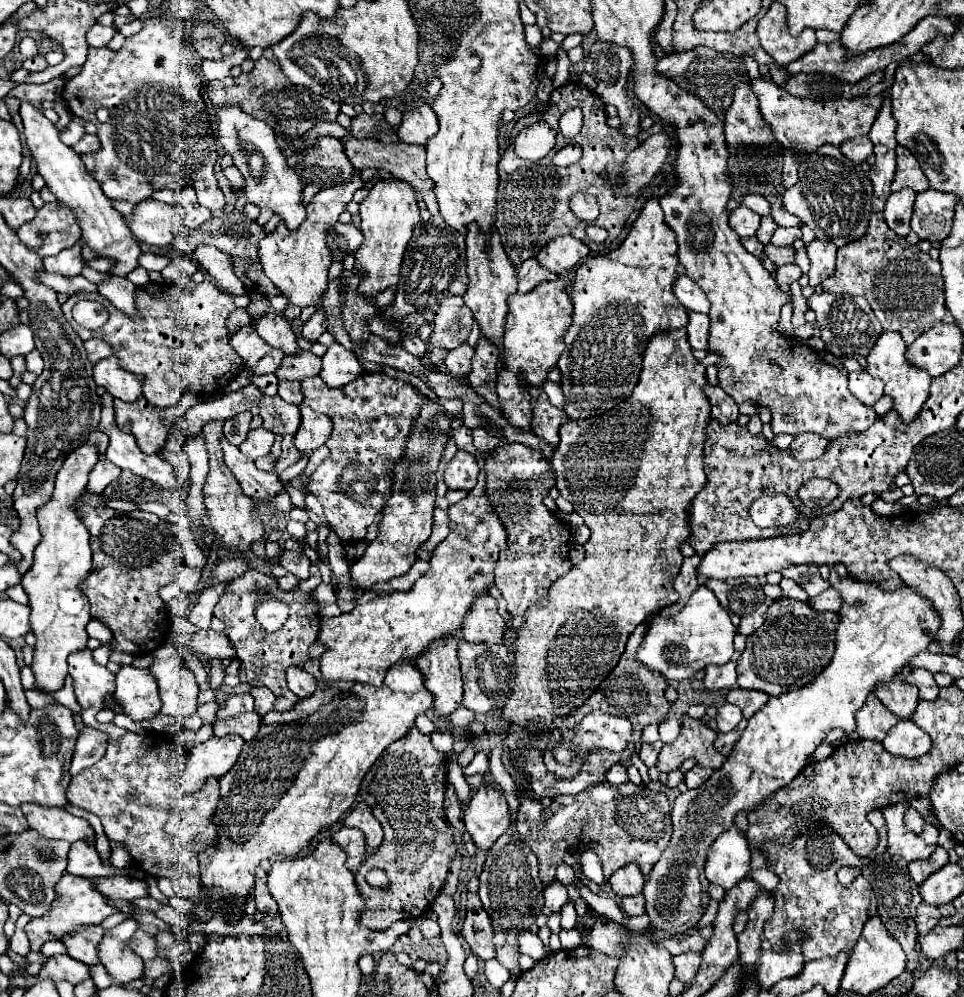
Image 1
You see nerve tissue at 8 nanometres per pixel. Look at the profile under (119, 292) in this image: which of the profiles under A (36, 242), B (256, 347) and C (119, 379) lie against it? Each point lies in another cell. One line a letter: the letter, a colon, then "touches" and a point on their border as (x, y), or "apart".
A: apart
B: apart
C: apart

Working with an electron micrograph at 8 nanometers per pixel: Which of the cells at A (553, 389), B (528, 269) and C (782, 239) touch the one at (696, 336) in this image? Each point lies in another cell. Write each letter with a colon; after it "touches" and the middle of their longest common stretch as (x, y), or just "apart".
A: apart
B: apart
C: apart

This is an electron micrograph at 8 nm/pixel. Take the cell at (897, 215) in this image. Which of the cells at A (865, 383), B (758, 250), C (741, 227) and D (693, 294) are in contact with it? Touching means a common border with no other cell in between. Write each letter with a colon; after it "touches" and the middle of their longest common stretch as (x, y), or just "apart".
A: apart
B: apart
C: apart
D: apart

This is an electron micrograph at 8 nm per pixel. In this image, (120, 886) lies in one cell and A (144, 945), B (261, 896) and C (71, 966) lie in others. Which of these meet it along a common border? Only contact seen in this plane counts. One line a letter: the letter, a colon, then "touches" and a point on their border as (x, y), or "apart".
A: apart
B: apart
C: apart

